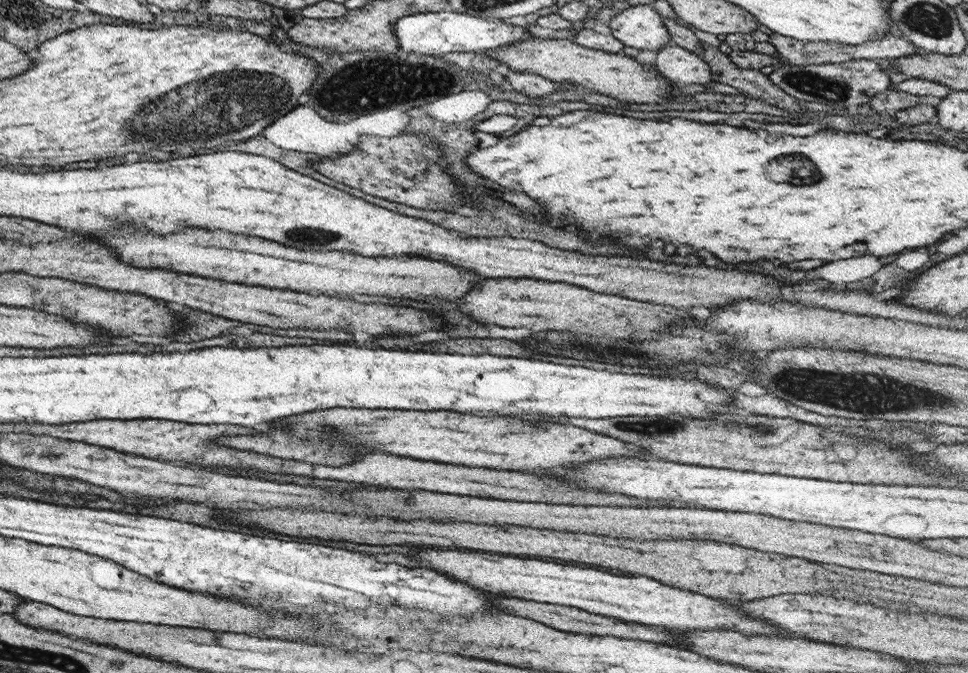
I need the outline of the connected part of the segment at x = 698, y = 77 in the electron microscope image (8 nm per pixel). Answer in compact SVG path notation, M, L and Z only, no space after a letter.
M671 44L658 48L656 54L656 72L671 83L704 85L712 79L710 66L693 52Z

